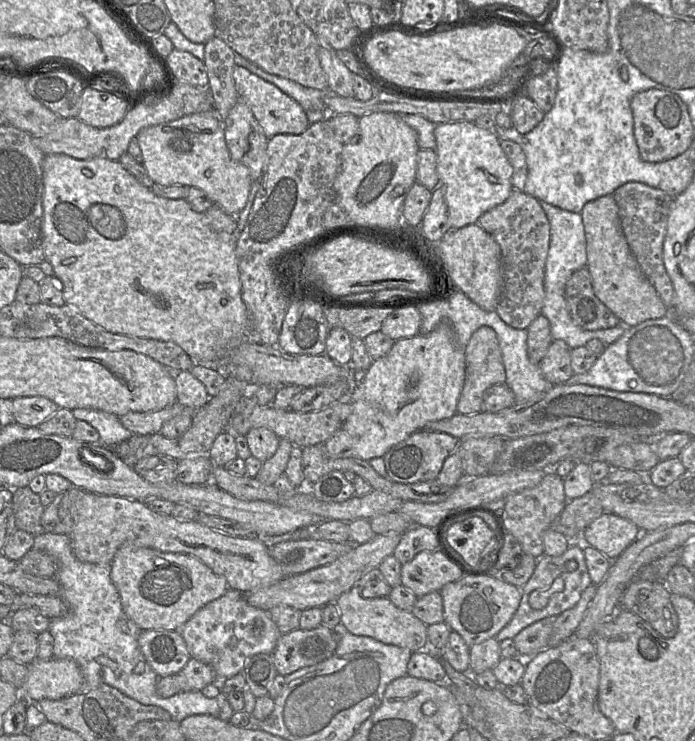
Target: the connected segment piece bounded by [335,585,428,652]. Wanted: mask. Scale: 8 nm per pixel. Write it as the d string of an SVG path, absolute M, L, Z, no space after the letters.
M355 585L340 595L335 603L340 612L340 627L351 634L367 636L384 644L409 649L411 652L428 647L427 625L411 612L396 607L387 597L364 597Z

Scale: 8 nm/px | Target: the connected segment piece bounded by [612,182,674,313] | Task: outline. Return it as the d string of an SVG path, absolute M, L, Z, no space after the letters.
M627 182L617 188L612 195L618 207L620 225L629 248L642 273L671 313L674 289L663 264L663 242L674 198L662 190L640 182Z

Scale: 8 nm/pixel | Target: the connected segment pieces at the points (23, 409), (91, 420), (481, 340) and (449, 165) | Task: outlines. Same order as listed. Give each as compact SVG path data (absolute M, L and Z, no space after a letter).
M42 396L18 397L12 400L15 423L23 427L38 427L57 409L54 402Z
M77 408L71 412L77 420L85 421L94 427L99 433L100 442L107 447L115 447L133 435L114 414L86 408Z
M488 327L478 328L465 348L465 382L457 404L457 413L476 414L482 411L484 392L494 385L506 384L506 372L495 331Z
M467 121L435 125L437 173L445 189L448 224L451 230L457 230L476 223L482 214L509 197L513 170L494 131Z

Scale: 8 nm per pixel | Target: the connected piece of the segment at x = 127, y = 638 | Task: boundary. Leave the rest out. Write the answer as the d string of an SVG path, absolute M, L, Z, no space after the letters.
M44 532L36 535L33 549L46 552L56 561L59 596L67 606L66 615L50 620L48 631L54 639L53 658L72 659L77 663L85 680L84 691L107 684L141 704L163 708L179 723L192 715L218 716L217 699L207 698L201 691L180 691L167 698L157 694L159 676L140 650L138 637L142 630L123 610L120 595L110 577L111 563L92 564L78 560L72 552L68 534Z

